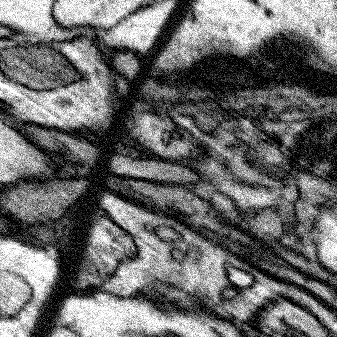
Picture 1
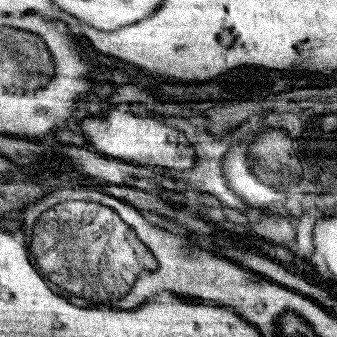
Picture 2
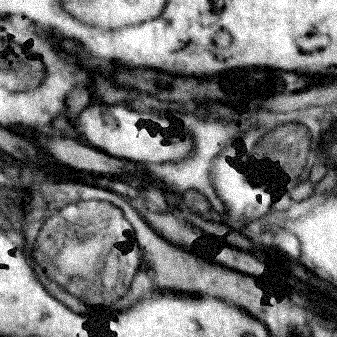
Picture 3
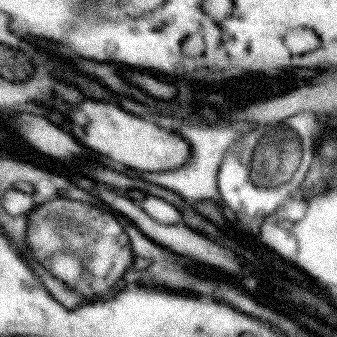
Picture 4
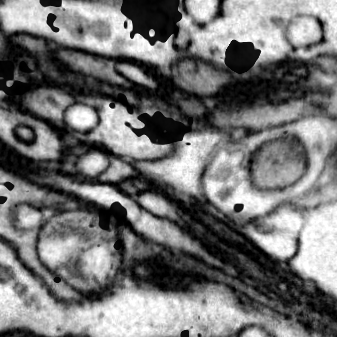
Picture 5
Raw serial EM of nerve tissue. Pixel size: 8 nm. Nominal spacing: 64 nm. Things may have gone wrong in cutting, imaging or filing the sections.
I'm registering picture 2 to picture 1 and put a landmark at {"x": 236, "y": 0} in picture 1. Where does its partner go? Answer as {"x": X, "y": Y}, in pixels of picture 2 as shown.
{"x": 268, "y": 17}

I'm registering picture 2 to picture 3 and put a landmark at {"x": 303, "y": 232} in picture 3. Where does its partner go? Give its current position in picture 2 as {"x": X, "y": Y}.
{"x": 311, "y": 235}

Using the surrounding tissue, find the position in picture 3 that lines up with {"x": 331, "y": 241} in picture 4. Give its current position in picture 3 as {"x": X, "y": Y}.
{"x": 330, "y": 238}

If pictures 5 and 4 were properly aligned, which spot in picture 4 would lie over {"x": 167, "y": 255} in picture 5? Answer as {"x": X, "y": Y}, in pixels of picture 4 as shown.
{"x": 172, "y": 260}

